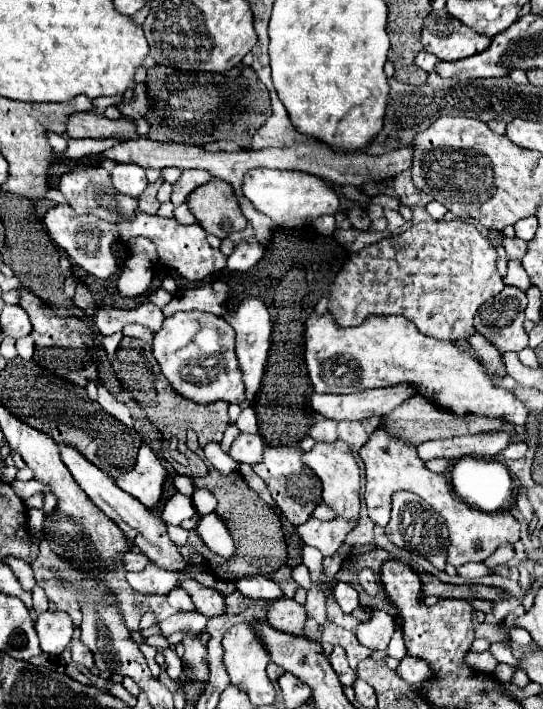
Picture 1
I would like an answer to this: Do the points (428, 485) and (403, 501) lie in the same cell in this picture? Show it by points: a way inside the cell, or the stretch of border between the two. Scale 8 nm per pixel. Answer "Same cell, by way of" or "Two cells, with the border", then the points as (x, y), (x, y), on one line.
Two cells, with the border (385, 528), (385, 525), (390, 521), (392, 496), (399, 491), (410, 491), (418, 495), (423, 501), (426, 501), (437, 513), (443, 516), (450, 537)

